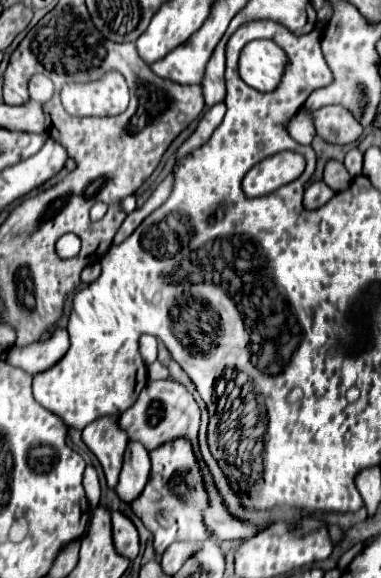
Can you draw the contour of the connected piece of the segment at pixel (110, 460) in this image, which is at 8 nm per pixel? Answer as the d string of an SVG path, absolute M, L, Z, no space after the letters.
M118 417L96 419L82 431L82 441L102 463L108 487L116 487L122 469L122 457L128 445L126 433L118 429Z

